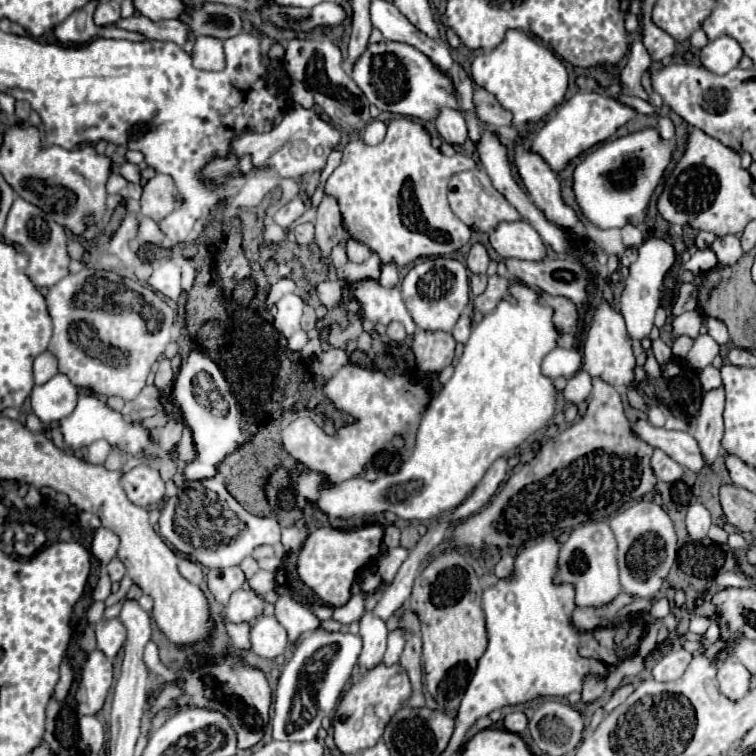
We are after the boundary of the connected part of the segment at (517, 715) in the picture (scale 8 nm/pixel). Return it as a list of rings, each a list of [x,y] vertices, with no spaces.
[[[514,712],[514,714],[508,714],[508,716],[504,718],[504,726],[506,726],[506,730],[510,730],[510,732],[514,732],[514,734],[520,734],[520,732],[526,730],[528,718],[526,718],[524,712]]]

